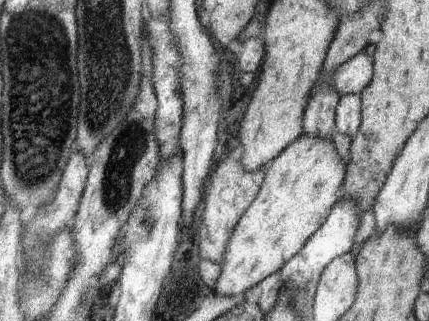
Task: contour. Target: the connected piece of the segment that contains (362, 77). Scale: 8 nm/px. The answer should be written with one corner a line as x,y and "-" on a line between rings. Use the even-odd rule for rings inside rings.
365,52
357,53
339,65
331,75
330,83
338,96
355,93
358,95
372,77
372,57

